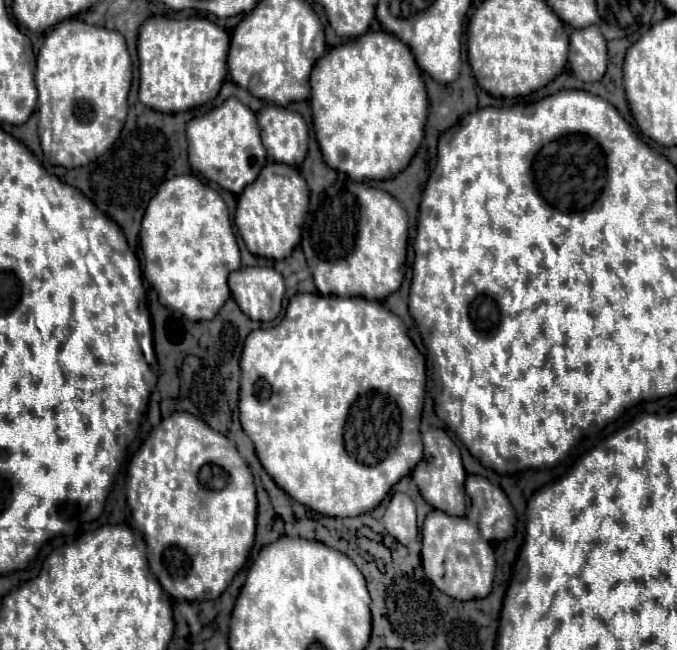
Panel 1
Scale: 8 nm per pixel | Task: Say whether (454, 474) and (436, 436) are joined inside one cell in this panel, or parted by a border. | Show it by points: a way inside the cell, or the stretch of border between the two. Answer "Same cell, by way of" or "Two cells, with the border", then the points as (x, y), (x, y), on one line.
Same cell, by way of (454, 453)

